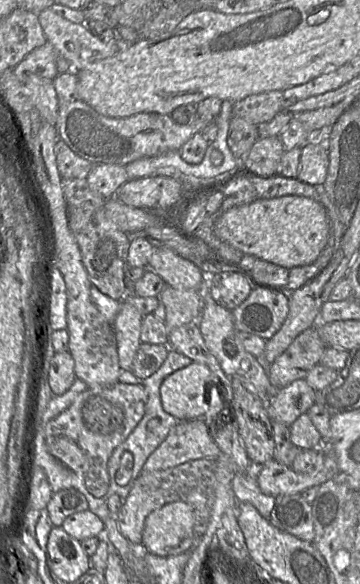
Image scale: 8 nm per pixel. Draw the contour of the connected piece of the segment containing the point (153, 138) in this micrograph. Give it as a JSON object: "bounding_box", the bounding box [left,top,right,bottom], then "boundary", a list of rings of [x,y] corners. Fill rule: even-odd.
{"bounding_box":[53,72,213,166],"boundary":[[[77,72],[58,73],[53,79],[58,98],[58,138],[62,139],[78,156],[92,164],[116,164],[125,166],[141,158],[180,150],[196,133],[213,121],[198,116],[191,122],[181,124],[170,115],[139,113],[123,118],[110,118],[96,112],[82,101],[77,94]]]}

